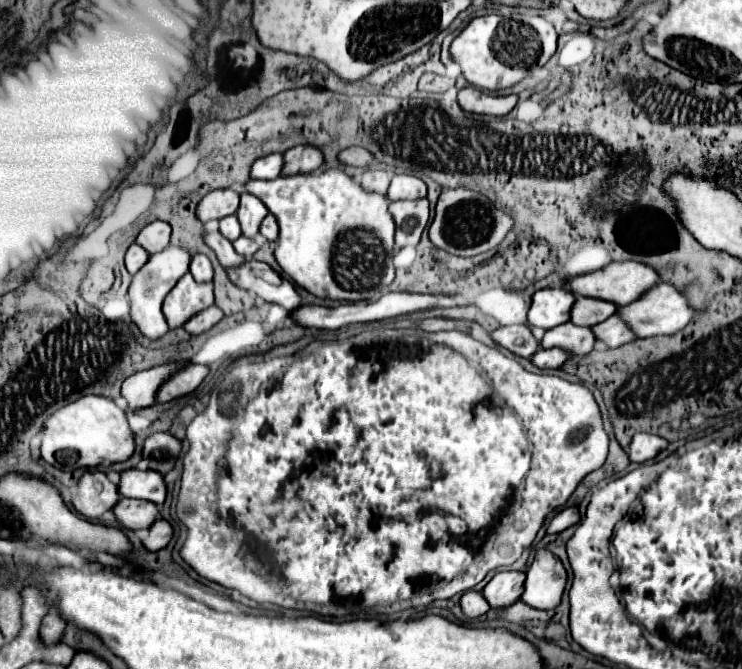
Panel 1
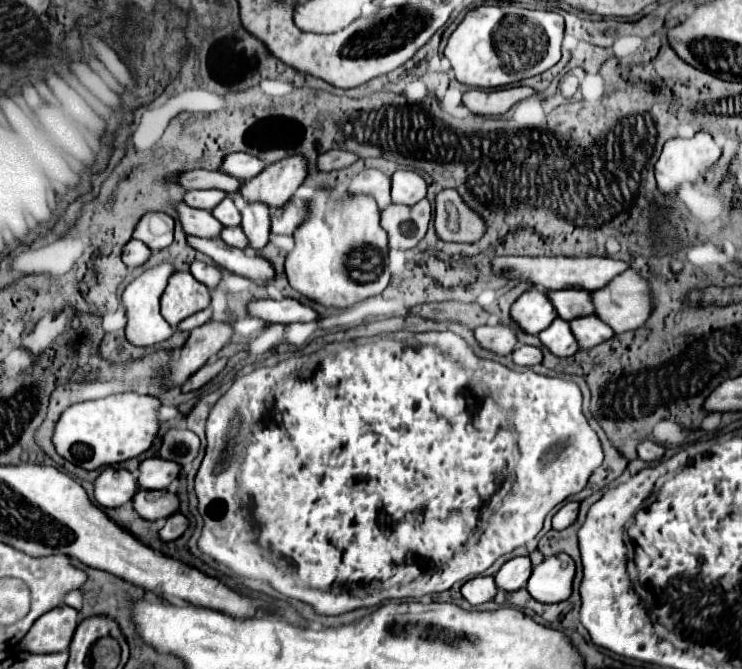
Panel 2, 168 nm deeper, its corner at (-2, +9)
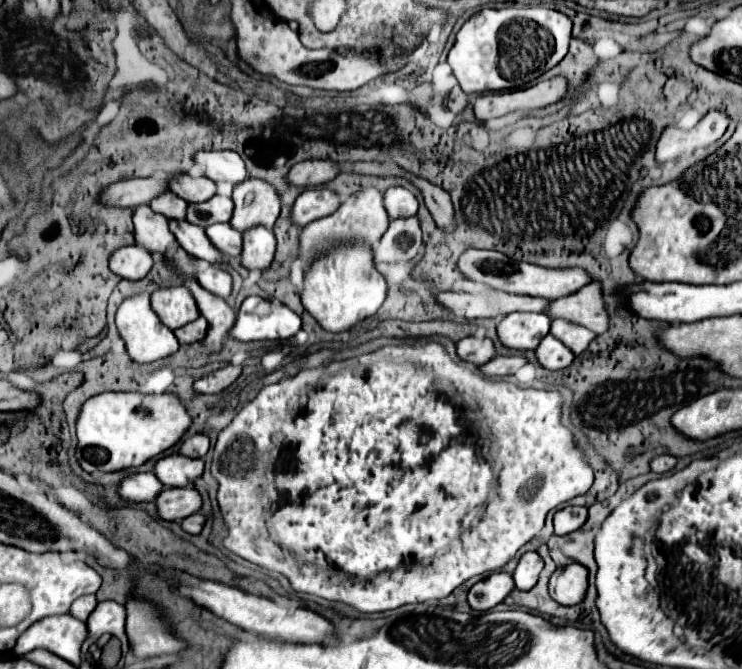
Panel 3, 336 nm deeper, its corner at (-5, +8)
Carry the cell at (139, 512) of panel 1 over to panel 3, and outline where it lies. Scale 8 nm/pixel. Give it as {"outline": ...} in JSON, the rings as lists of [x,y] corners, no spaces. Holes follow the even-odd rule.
{"outline":[[[195,487],[163,489],[155,501],[157,501],[161,519],[165,521],[183,521],[185,517],[197,513],[203,503]]]}

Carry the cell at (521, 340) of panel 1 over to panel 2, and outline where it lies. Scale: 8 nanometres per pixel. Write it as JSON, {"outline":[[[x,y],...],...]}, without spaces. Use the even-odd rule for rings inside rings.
{"outline":[[[494,324],[494,326],[480,326],[476,328],[476,340],[480,342],[482,348],[488,348],[496,354],[512,354],[516,344],[518,344],[518,338],[516,338],[516,332],[514,328],[510,326],[504,326],[504,324]]]}

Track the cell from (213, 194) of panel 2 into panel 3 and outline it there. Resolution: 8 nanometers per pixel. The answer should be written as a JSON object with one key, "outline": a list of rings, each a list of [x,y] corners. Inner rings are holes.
{"outline":[[[177,173],[169,179],[169,189],[187,203],[201,203],[215,195],[215,183],[207,177],[191,177],[189,173]]]}

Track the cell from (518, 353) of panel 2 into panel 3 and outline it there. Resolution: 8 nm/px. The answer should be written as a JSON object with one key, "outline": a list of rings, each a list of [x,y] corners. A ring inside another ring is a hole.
{"outline":[[[493,357],[491,361],[483,363],[479,371],[485,377],[505,377],[505,375],[515,375],[517,369],[521,369],[527,361],[523,357]]]}

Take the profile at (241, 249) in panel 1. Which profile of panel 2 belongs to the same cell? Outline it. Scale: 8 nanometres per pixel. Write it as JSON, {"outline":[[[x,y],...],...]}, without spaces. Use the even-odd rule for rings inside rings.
{"outline":[[[236,226],[236,228],[224,228],[222,234],[220,234],[220,238],[222,238],[226,244],[234,246],[234,248],[242,248],[242,250],[248,248],[248,238],[246,238],[246,234],[242,232],[240,226]]]}

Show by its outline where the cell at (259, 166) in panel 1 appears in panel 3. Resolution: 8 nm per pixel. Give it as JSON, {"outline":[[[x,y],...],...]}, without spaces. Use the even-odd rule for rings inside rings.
{"outline":[[[197,151],[193,163],[203,167],[205,177],[211,181],[229,181],[233,185],[247,179],[243,159],[235,151]]]}

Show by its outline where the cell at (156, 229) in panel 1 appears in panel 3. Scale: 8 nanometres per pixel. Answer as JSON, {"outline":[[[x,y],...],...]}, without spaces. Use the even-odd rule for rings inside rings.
{"outline":[[[149,205],[133,209],[133,225],[137,245],[143,245],[153,255],[163,255],[167,245],[175,241],[175,237],[169,231],[167,217],[155,213]]]}

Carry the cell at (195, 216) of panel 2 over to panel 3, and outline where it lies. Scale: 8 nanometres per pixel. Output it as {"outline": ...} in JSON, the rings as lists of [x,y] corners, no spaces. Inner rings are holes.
{"outline":[[[173,191],[169,193],[161,193],[161,197],[155,197],[149,207],[161,215],[165,215],[167,219],[185,219],[185,209],[187,203],[181,201],[181,197],[177,197]]]}

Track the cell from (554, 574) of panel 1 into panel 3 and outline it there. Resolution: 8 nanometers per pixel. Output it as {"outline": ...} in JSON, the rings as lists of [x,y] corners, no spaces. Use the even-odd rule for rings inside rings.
{"outline":[[[571,563],[551,575],[549,595],[561,605],[579,605],[585,599],[587,587],[589,571],[579,563]]]}

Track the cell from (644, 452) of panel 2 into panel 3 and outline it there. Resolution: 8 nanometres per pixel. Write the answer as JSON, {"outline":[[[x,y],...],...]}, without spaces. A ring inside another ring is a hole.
{"outline":[[[659,455],[659,457],[655,457],[655,459],[651,461],[653,473],[667,473],[667,471],[671,471],[675,465],[677,465],[677,459],[675,459],[673,455]]]}

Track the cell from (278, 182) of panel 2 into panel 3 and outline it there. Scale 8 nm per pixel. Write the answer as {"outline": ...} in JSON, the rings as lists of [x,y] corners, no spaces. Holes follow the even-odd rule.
{"outline":[[[261,179],[239,183],[233,191],[233,203],[235,209],[229,225],[239,233],[245,233],[245,229],[253,225],[267,225],[267,229],[273,229],[281,207],[277,191]]]}

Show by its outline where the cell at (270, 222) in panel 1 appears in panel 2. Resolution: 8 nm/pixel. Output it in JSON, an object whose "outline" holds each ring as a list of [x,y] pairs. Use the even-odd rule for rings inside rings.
{"outline":[[[290,198],[282,208],[272,210],[272,234],[292,234],[306,216],[306,204],[300,198]]]}

